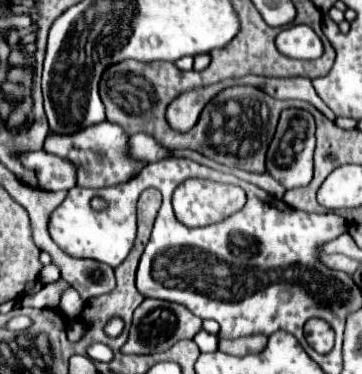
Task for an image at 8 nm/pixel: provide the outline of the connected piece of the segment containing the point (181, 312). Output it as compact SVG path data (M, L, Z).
M146 298L134 312L134 322L130 328L130 338L124 344L126 352L130 354L150 354L150 352L164 352L172 348L178 340L194 338L202 330L202 320L194 316L186 306L166 302L166 300L152 300Z

